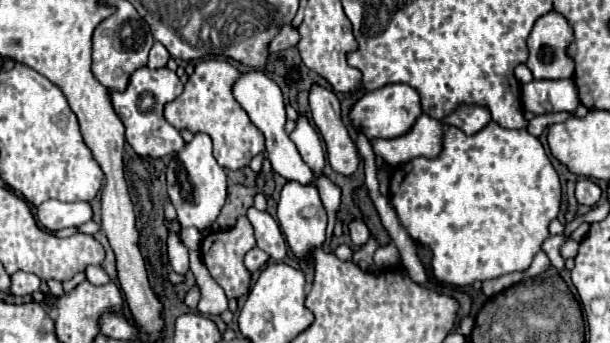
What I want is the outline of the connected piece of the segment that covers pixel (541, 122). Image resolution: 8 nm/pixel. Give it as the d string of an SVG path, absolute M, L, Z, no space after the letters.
M567 112L537 115L529 121L527 131L536 137L539 137L547 126L566 121L570 116L571 114Z

